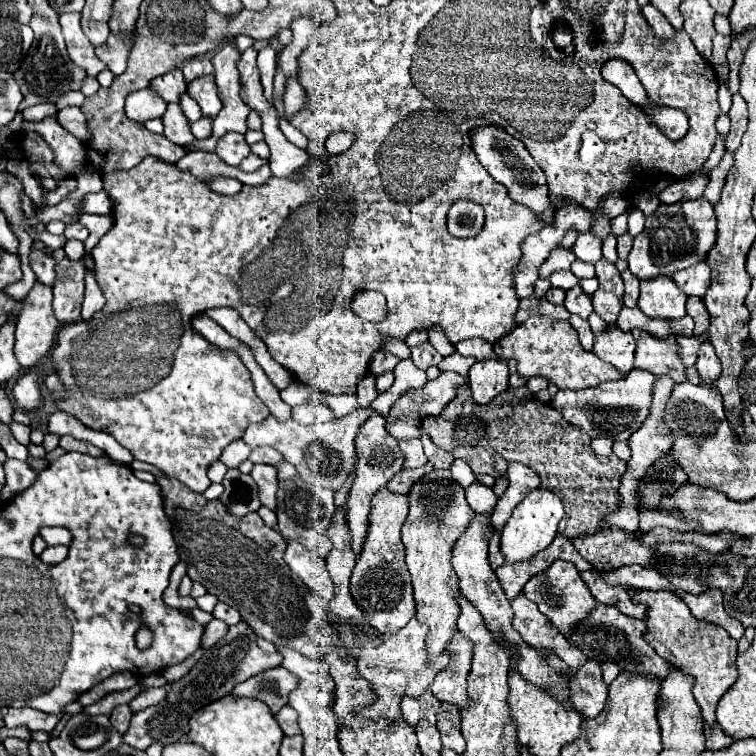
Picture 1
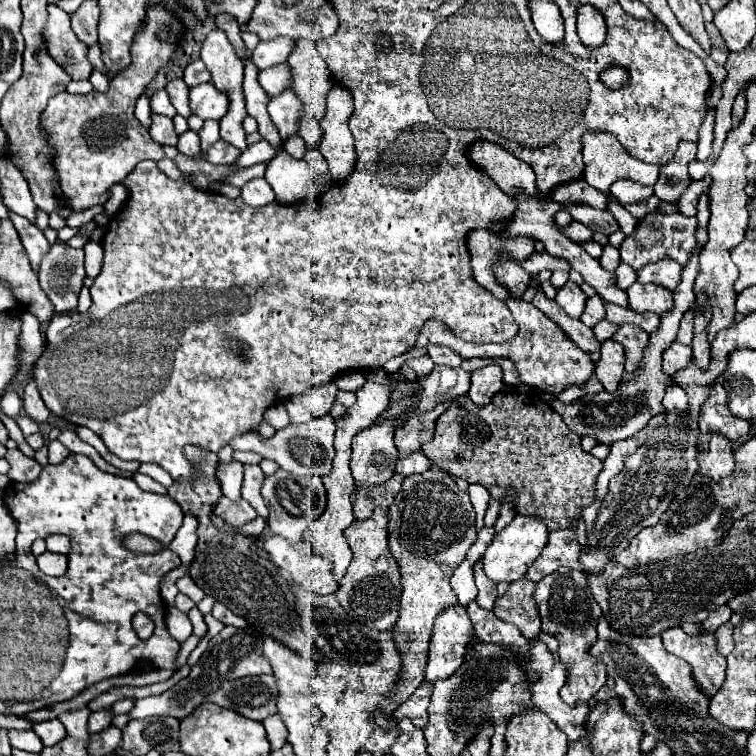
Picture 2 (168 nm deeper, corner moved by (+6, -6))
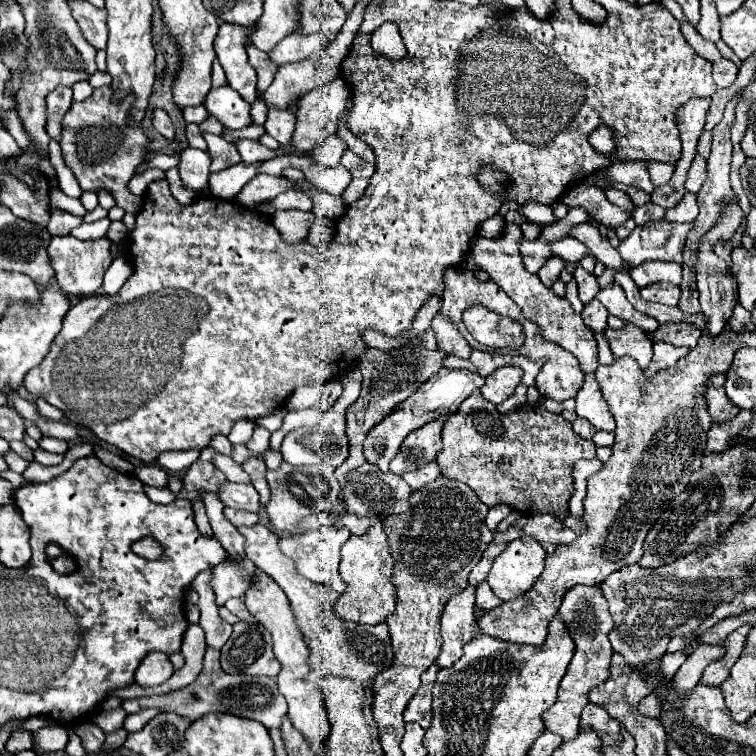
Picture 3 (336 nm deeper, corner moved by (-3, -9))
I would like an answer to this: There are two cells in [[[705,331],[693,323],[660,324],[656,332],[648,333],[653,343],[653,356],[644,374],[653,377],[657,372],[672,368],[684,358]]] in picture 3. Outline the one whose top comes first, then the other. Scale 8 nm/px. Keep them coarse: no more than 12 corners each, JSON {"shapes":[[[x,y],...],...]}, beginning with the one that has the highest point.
{"shapes":[[[693,323],[660,324],[652,341],[695,348],[705,331]],[[654,341],[653,356],[644,374],[653,377],[657,372],[672,368],[690,352]]]}

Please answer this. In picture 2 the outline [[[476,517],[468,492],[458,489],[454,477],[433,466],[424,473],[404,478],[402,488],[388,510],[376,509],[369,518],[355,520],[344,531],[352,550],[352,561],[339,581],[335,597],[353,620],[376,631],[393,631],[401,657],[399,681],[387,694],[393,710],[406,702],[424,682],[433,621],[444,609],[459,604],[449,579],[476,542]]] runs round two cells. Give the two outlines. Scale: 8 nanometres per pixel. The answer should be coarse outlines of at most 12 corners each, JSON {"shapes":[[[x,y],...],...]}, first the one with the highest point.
{"shapes":[[[434,466],[387,514],[402,584],[391,709],[424,682],[433,621],[476,542],[468,492]],[[387,510],[344,531],[352,561],[335,597],[376,631],[398,620],[402,584]]]}

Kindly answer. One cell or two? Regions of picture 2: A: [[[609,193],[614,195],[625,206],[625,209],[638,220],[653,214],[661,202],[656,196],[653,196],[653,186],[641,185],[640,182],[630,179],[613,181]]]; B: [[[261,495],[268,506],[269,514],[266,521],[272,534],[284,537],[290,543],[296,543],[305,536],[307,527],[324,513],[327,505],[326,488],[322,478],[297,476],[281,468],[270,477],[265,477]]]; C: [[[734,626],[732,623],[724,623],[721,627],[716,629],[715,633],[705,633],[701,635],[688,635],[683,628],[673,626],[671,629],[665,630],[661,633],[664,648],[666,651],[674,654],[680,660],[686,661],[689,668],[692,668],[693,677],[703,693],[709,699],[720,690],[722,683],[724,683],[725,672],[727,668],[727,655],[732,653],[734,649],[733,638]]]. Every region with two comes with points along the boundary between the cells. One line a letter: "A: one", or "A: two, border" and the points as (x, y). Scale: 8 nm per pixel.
A: two, border (652, 196), (648, 196), (643, 200), (629, 202), (625, 206)
B: one
C: two, border (713, 633), (715, 648), (725, 658)

